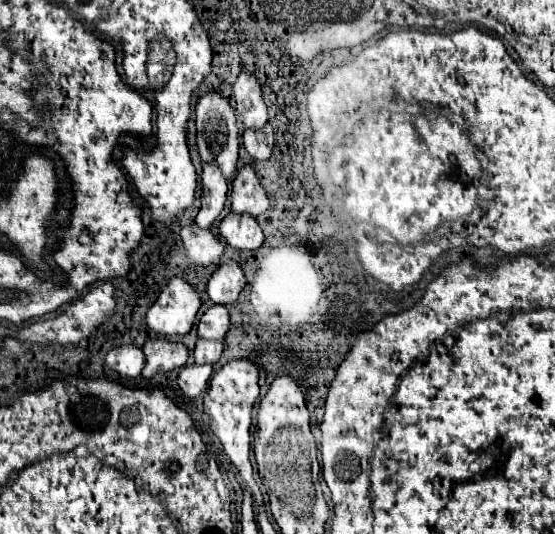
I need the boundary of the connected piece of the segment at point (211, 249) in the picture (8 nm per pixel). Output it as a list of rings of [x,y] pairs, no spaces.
[[[191,223],[181,229],[181,239],[185,255],[191,263],[195,263],[201,269],[219,265],[223,255],[223,245],[211,231],[203,231],[195,223]]]

